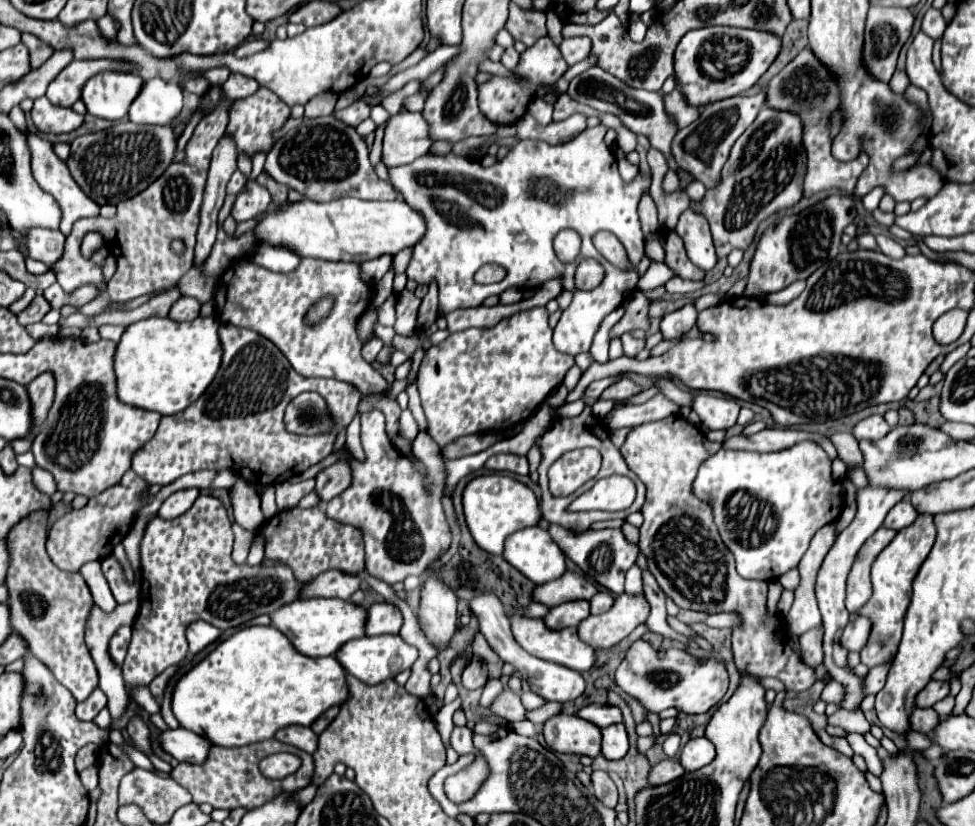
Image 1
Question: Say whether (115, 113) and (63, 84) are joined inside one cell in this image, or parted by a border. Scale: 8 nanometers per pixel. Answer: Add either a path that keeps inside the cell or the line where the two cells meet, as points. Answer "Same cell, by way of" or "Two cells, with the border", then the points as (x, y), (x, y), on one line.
Two cells, with the border (81, 100), (83, 86), (92, 77), (100, 73), (107, 70), (119, 70), (119, 72), (137, 74)

